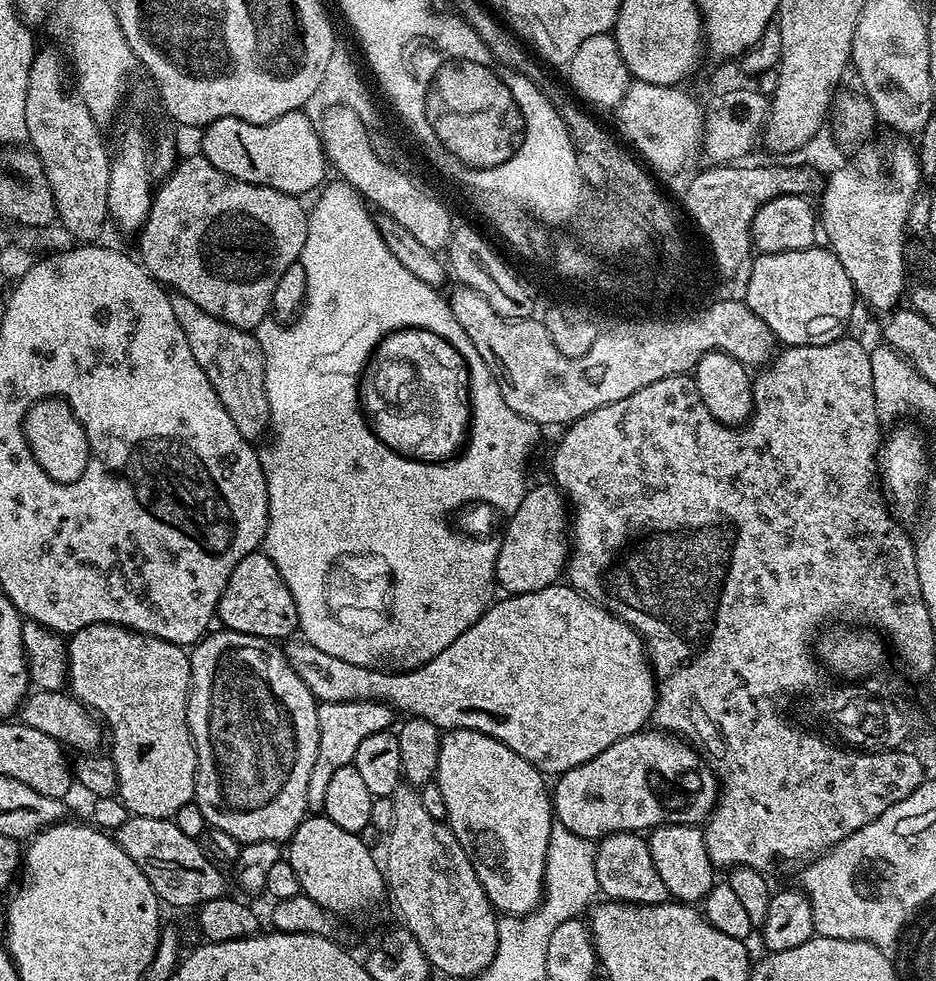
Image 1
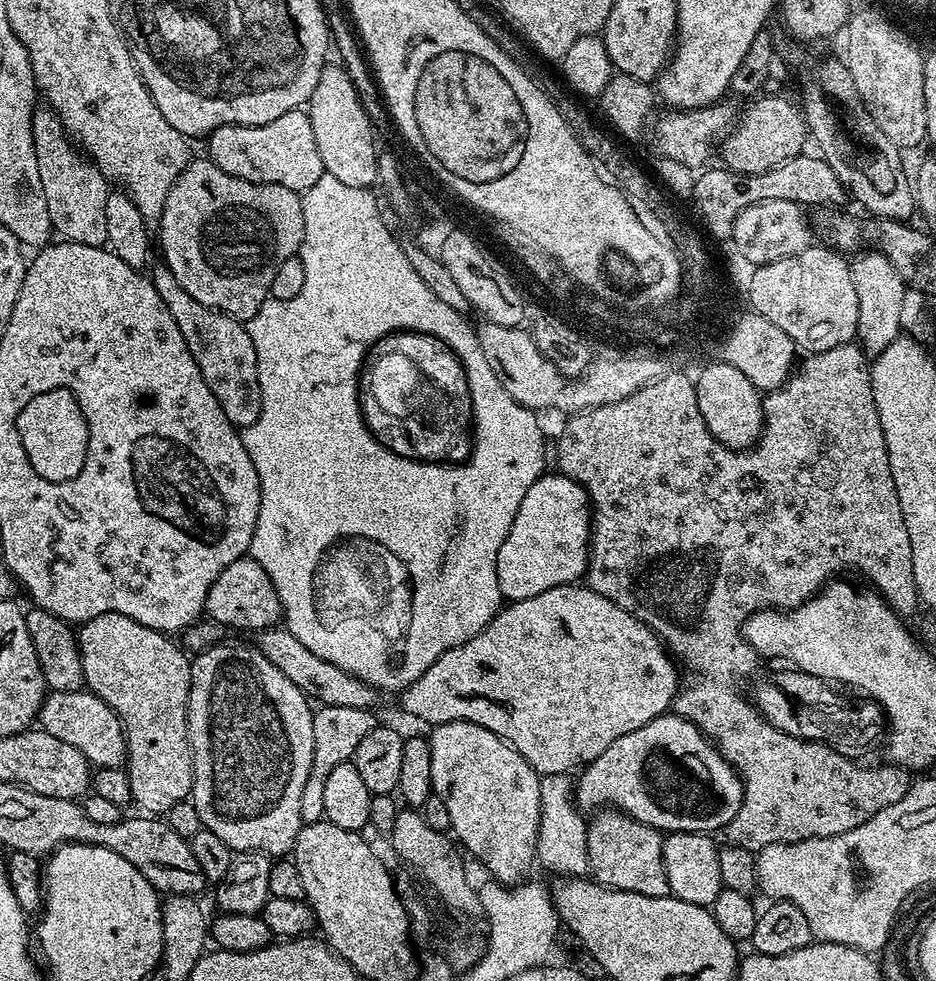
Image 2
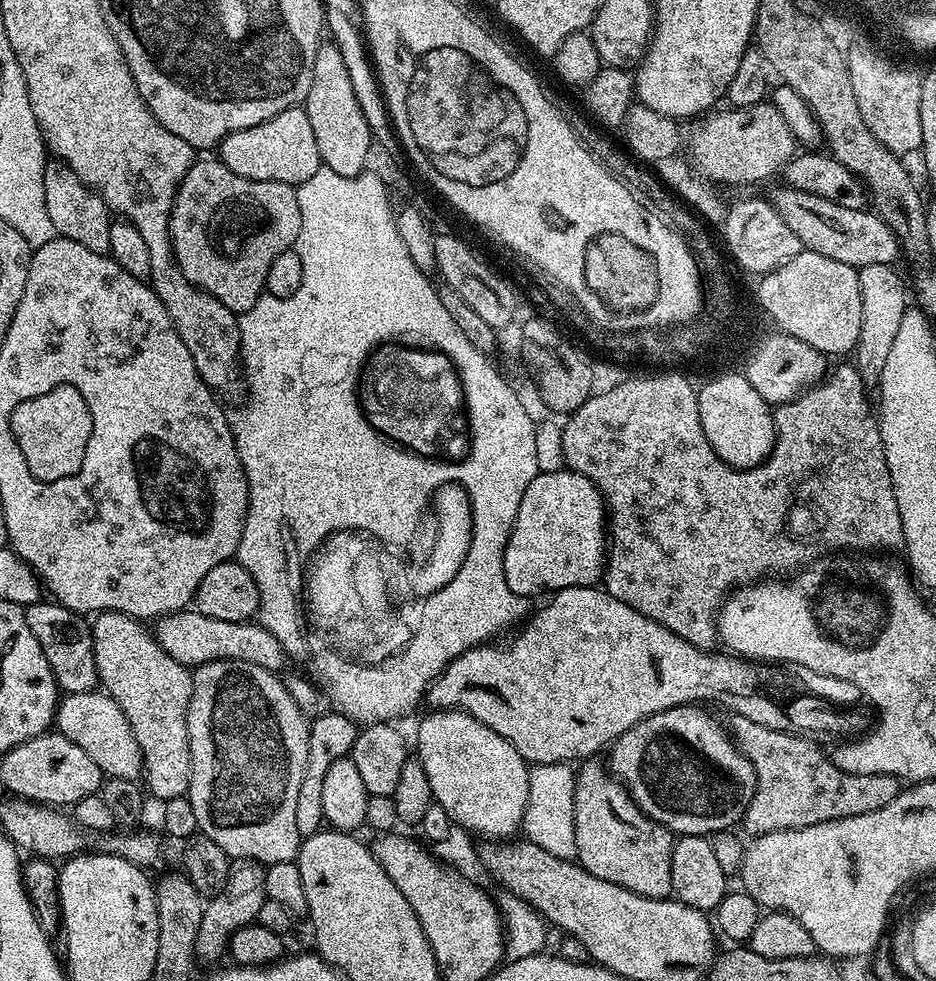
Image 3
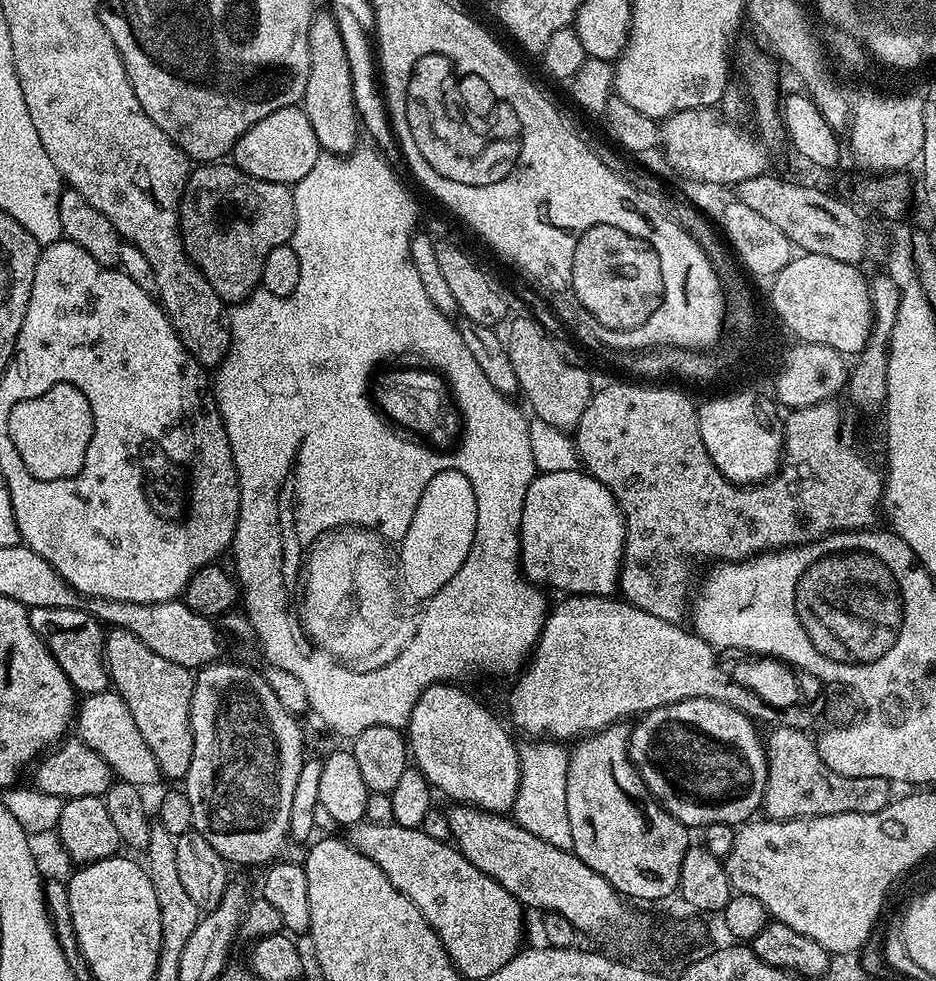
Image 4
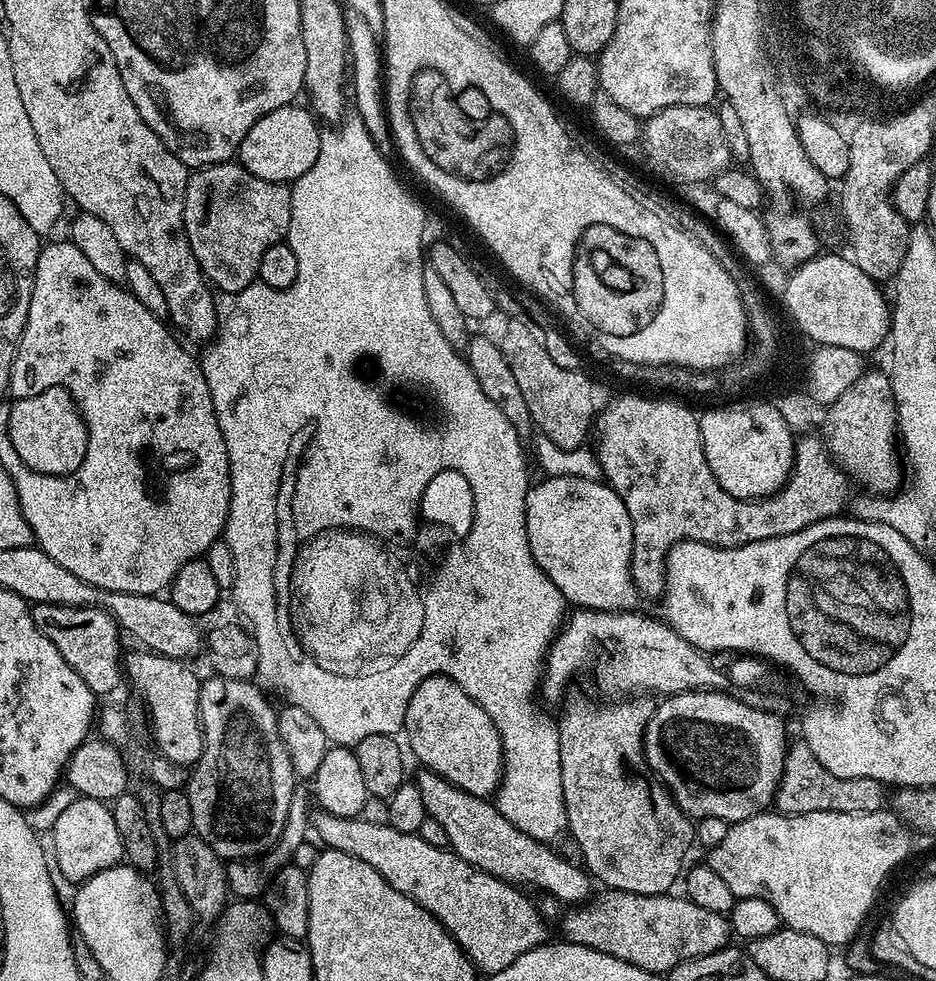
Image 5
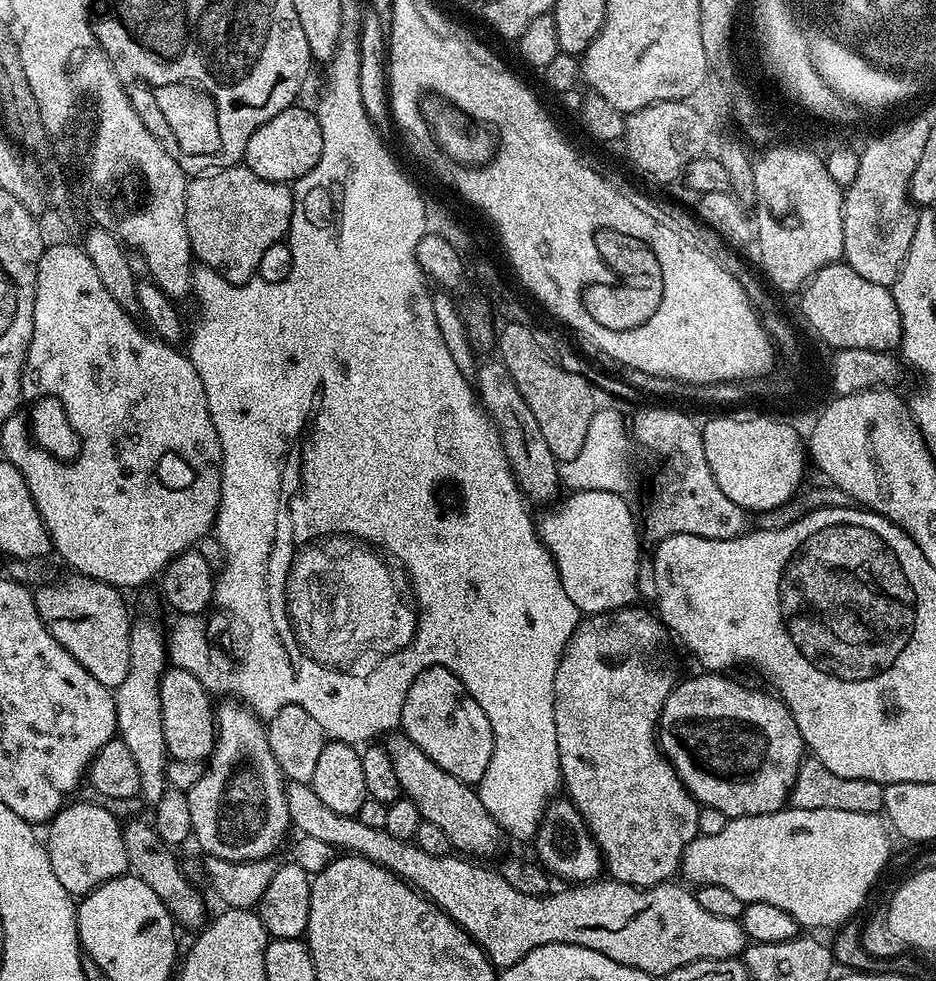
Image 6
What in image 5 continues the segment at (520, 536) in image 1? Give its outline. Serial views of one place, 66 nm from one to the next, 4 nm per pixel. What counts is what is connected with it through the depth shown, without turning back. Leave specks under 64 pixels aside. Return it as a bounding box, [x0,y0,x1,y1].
[526,476,642,612]

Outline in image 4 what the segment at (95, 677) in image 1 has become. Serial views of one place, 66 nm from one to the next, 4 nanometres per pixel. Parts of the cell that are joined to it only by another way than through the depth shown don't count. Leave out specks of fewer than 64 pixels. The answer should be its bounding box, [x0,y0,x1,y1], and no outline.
[104,627,196,782]

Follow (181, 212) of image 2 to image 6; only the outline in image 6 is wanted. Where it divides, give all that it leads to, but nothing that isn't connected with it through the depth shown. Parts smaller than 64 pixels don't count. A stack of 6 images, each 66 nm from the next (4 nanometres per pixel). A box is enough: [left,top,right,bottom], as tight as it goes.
[184,167,292,284]

